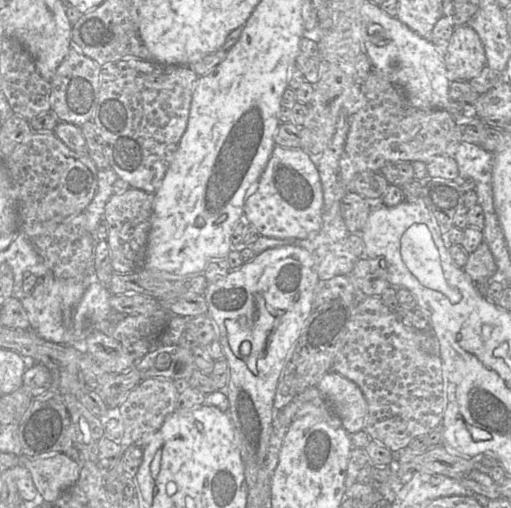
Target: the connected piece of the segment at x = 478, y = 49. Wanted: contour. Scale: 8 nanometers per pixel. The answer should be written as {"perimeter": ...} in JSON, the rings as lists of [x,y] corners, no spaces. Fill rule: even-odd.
{"perimeter":[[[468,24],[456,26],[444,53],[444,62],[450,82],[470,81],[487,66],[480,37]]]}

